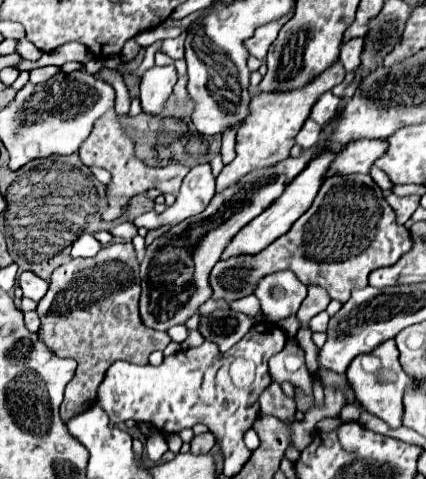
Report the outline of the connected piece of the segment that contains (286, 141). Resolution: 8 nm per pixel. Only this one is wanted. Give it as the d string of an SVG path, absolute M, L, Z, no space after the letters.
M340 62L330 66L324 74L320 74L316 80L312 80L308 86L292 90L292 92L264 92L254 96L249 104L249 115L237 128L236 158L222 168L222 172L216 178L216 192L222 192L224 188L236 184L236 180L244 178L248 172L256 168L268 168L272 164L278 164L280 160L286 160L290 156L290 148L294 146L294 138L300 132L302 124L308 120L312 104L326 92L332 90L336 84L344 80L346 70Z

